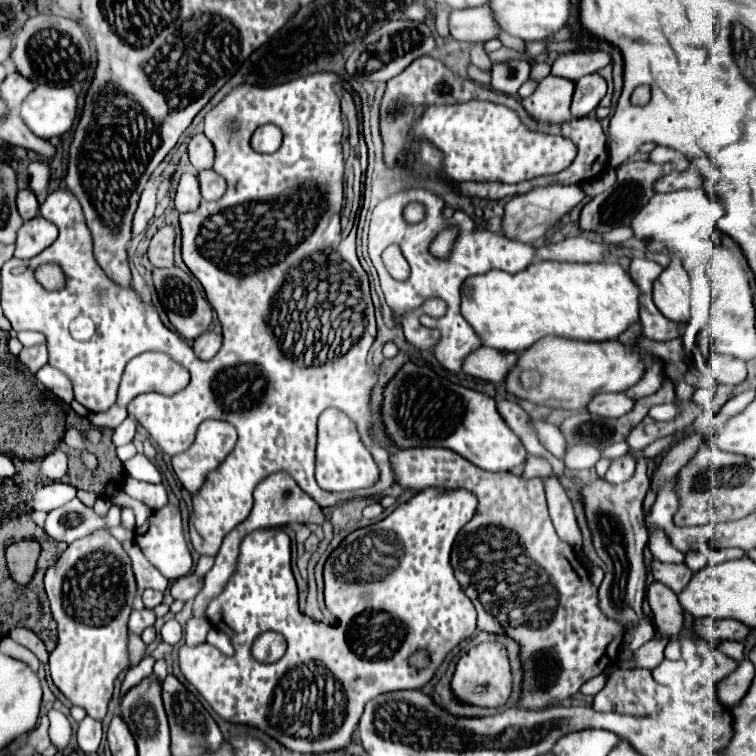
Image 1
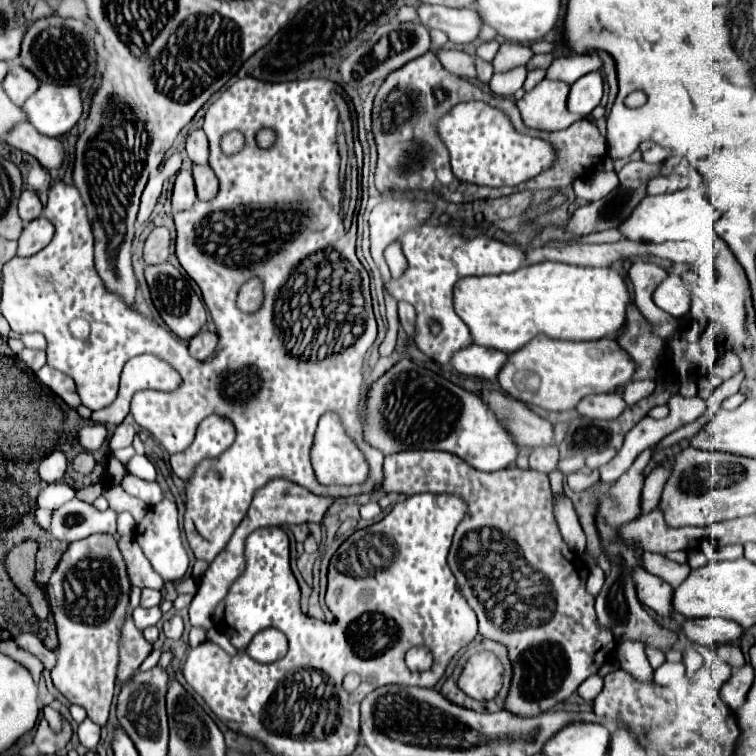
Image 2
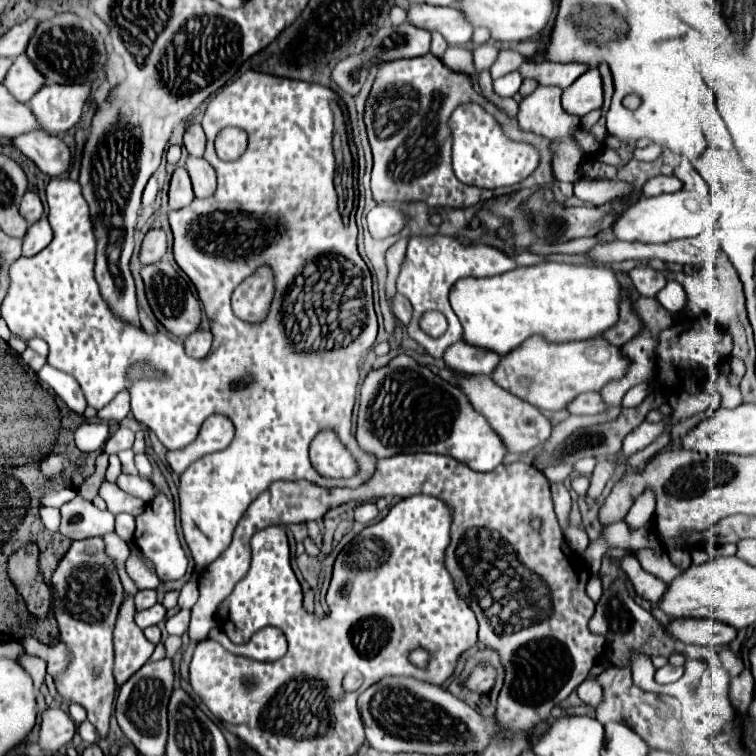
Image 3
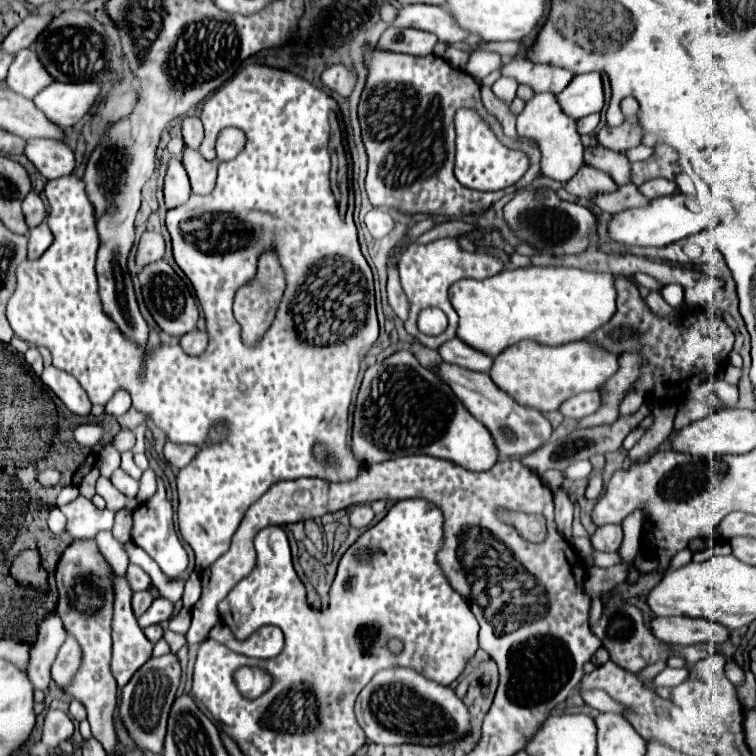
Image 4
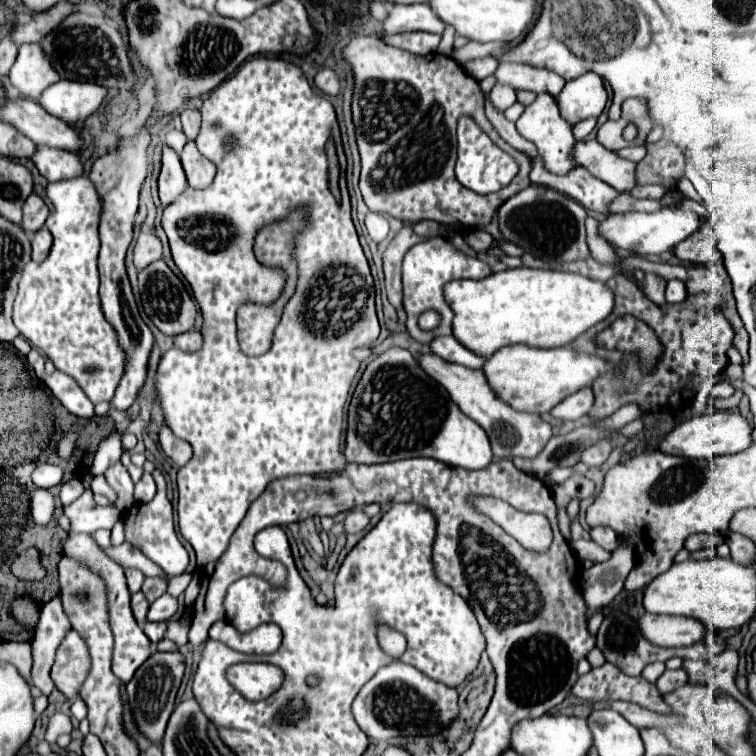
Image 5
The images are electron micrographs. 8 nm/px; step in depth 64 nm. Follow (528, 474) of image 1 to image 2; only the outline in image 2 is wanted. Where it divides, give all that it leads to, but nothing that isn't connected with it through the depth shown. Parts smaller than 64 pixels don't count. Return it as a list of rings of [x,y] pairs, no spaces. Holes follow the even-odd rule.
[[[534,448],[530,452],[530,470],[550,474],[558,462],[558,448]]]

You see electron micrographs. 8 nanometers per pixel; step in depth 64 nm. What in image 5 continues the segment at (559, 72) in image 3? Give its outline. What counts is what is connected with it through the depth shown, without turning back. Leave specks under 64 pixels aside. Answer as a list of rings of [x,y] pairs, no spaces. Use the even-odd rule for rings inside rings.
[[[502,62],[496,70],[496,80],[506,82],[514,88],[532,90],[532,92],[548,92],[552,96],[558,96],[558,92],[564,88],[566,80],[564,76],[546,70],[546,68],[534,68],[530,64],[516,64],[516,62]]]

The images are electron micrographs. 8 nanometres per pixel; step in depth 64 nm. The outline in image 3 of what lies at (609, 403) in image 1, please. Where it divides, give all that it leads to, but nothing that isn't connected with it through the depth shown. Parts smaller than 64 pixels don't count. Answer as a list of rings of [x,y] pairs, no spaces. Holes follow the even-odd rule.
[[[598,392],[580,394],[568,406],[568,412],[570,414],[602,414],[606,410],[608,410],[608,406],[606,406],[606,402],[602,400],[602,396]]]

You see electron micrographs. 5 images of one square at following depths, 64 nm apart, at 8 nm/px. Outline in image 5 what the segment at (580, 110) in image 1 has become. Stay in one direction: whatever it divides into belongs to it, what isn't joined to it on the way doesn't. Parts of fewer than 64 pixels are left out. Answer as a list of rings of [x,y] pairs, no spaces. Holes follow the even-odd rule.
[[[594,72],[582,74],[562,88],[556,102],[560,106],[560,114],[570,122],[576,124],[590,116],[600,116],[606,106],[608,94],[604,90],[602,78]]]

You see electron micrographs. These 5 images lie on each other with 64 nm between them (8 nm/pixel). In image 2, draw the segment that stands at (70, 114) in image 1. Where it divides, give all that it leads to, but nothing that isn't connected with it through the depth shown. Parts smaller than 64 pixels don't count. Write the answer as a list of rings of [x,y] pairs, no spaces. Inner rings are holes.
[[[40,84],[22,108],[28,122],[40,134],[58,138],[66,134],[82,116],[80,90],[76,86]]]

